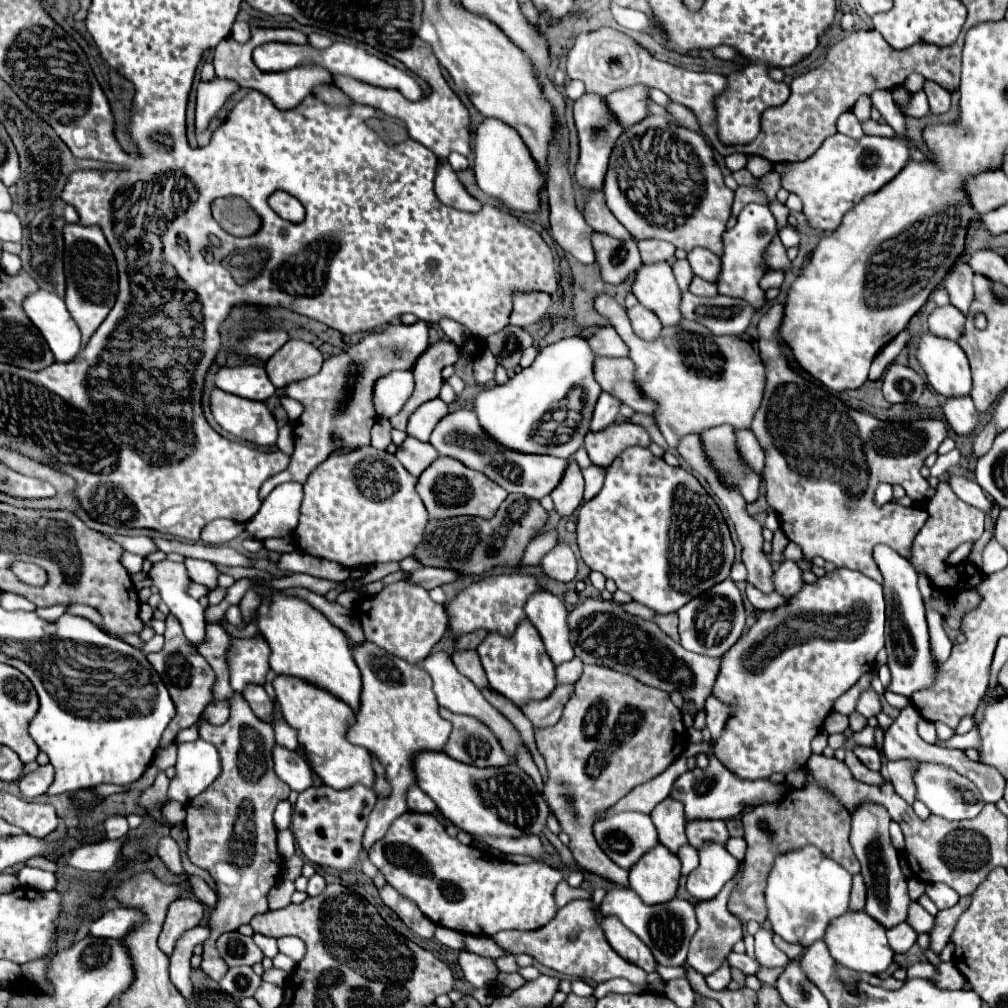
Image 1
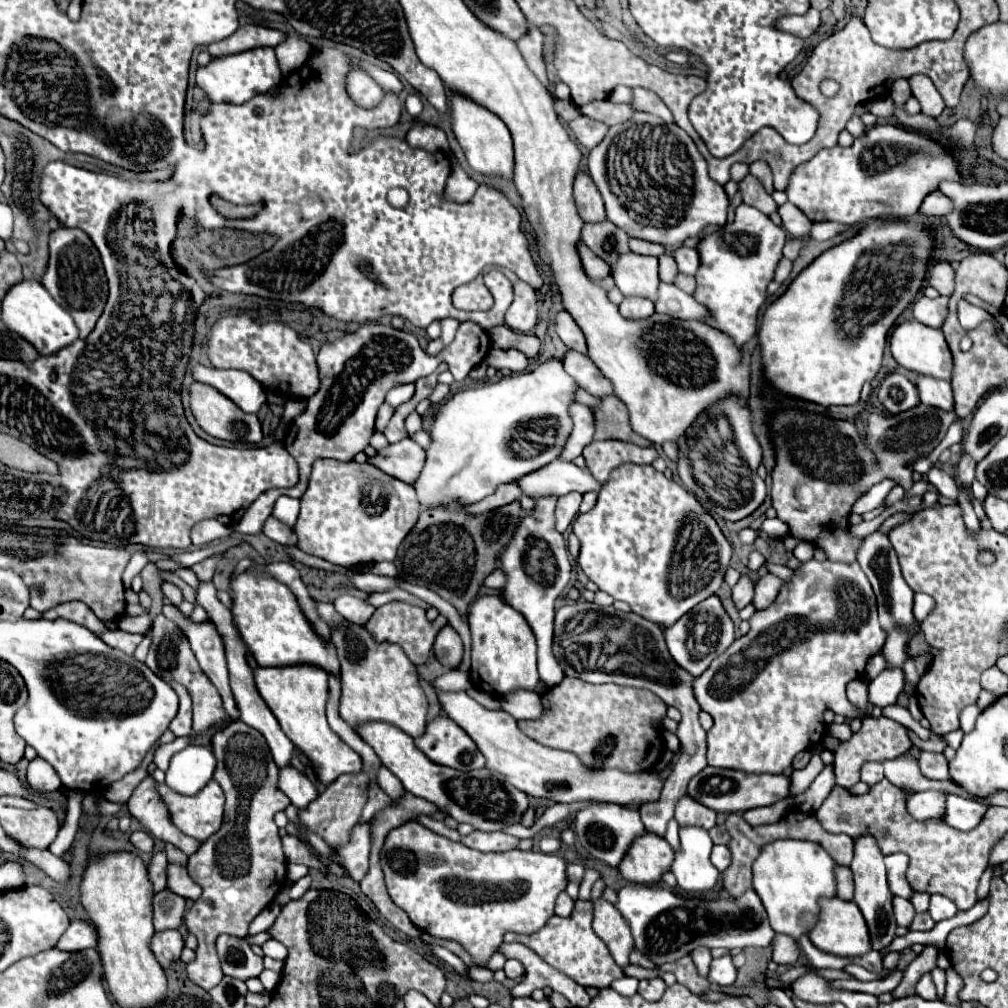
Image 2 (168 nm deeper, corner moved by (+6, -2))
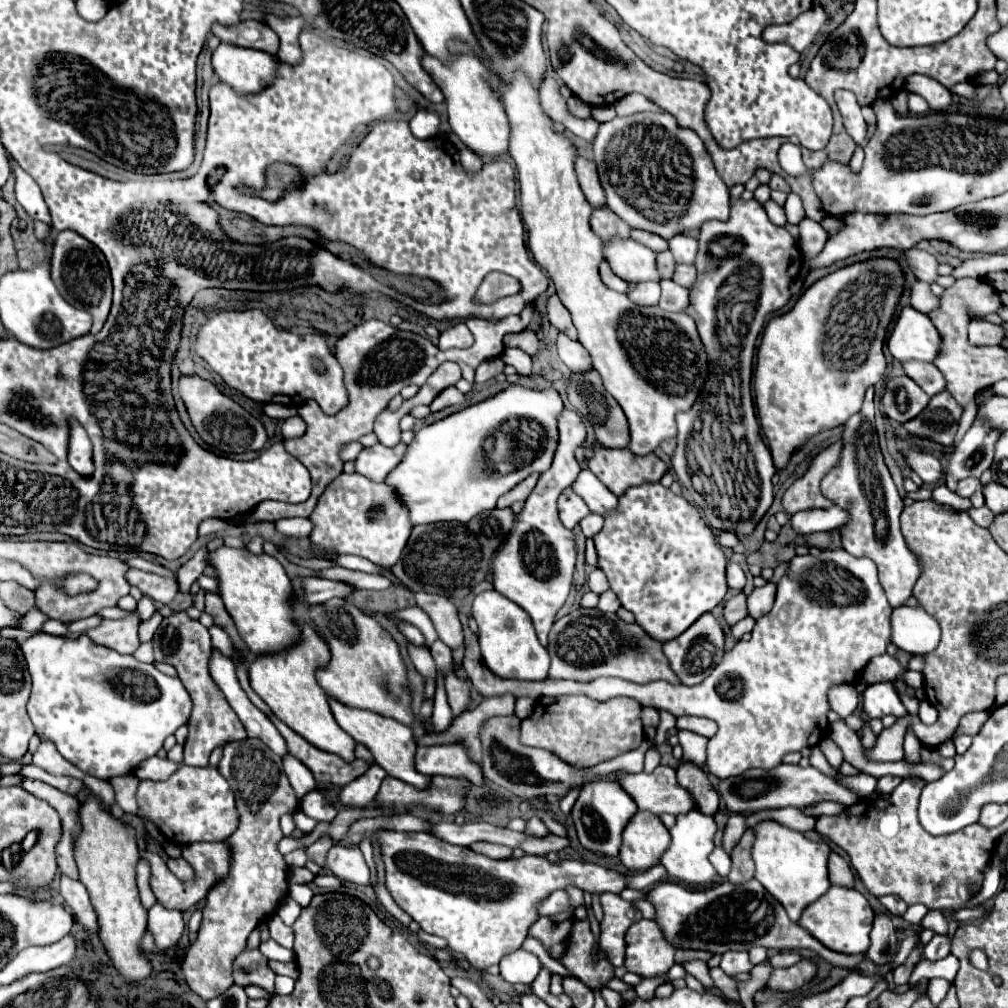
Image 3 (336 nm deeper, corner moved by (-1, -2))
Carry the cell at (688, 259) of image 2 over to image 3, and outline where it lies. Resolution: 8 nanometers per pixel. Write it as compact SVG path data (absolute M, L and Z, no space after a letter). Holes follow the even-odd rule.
M677 235L669 241L669 249L675 257L677 263L687 263L693 265L697 259L697 239L689 237L689 235Z

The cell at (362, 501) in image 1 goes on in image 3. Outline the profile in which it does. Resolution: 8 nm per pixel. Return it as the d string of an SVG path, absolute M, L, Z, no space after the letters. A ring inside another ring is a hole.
M341 473L335 477L319 497L309 519L313 523L309 535L313 547L325 553L359 555L381 567L393 567L399 561L413 529L409 507L405 507L397 491L361 473Z

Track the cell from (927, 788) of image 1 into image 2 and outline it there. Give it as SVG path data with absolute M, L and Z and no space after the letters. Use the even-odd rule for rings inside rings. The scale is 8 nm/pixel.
M948 795L946 801L946 823L954 829L960 831L970 831L974 827L978 827L978 823L982 821L984 813L986 813L986 805L972 801L972 799L964 799L958 795Z

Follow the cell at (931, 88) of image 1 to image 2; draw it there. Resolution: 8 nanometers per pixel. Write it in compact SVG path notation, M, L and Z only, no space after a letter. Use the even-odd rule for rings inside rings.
M912 75L908 79L912 95L920 101L922 105L922 113L928 117L938 117L944 111L944 99L940 97L938 89L934 87L934 83L926 77L926 75Z

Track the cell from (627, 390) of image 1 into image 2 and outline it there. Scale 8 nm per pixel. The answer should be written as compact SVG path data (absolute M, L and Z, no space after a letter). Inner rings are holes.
M568 349L566 355L562 357L562 365L566 369L566 373L590 395L594 397L606 397L612 395L612 385L608 383L608 379L598 371L598 367L594 363L590 363L590 359L578 351Z

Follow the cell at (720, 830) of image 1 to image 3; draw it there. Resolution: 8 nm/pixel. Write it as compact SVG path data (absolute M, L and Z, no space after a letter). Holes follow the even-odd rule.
M683 763L677 767L677 781L681 783L681 787L685 787L693 801L695 801L695 809L705 813L705 815L715 815L719 809L719 795L713 789L709 775L693 765L693 763Z

